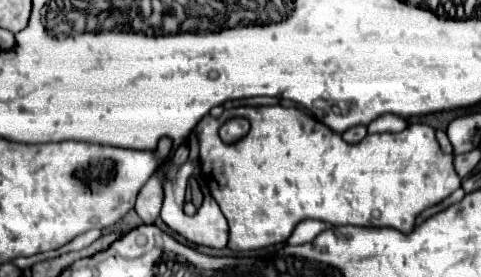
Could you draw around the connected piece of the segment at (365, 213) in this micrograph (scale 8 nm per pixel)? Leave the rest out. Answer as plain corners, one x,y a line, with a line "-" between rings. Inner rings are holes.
272,105
226,109
218,119
208,115
194,131
200,137
202,177
210,189
210,195
216,203
220,201
220,209
228,219
228,247
232,251
256,251
286,243
294,227
304,219
318,219
330,225
392,227
402,233
412,233
418,213
444,201
462,185
462,179
454,171
452,155
446,155
440,149
434,129
422,123
410,125
402,133
366,135
360,143
350,145
308,113
296,107
-
232,117
246,117
250,121
250,131
244,139
226,145
218,137
218,129

